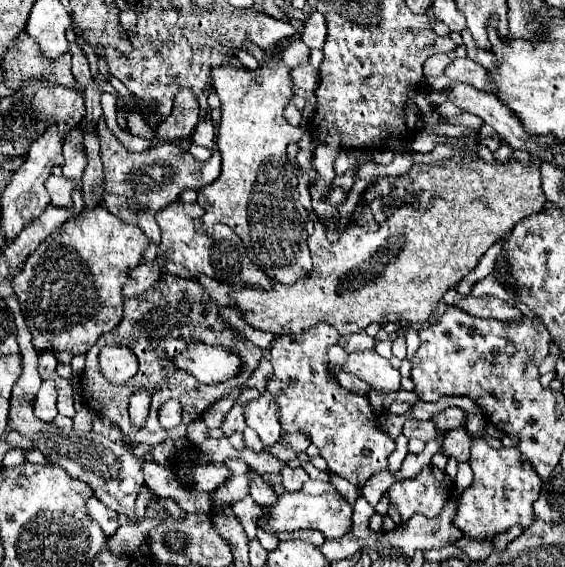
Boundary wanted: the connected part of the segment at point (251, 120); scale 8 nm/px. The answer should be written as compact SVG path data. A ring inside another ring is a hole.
M237 57L225 61L211 73L213 87L221 101L221 121L217 127L217 149L221 153L221 175L217 181L199 191L197 203L211 213L219 223L231 227L243 241L249 259L261 267L261 271L281 283L293 283L297 277L307 277L311 269L311 255L307 247L307 209L299 201L297 177L285 159L285 149L291 141L301 139L303 131L285 121L283 109L293 97L289 69L279 61L273 67L247 70Z

